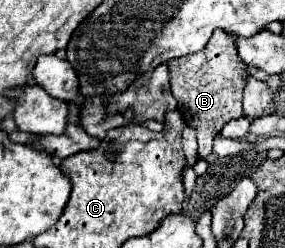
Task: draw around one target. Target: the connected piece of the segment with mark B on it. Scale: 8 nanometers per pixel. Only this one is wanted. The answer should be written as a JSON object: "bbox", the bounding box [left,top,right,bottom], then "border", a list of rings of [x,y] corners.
{"bbox":[170,31,256,157],"border":[[[216,31],[208,45],[186,57],[172,59],[170,67],[170,85],[178,101],[178,109],[184,121],[198,131],[198,153],[208,157],[212,153],[212,141],[220,133],[226,121],[242,117],[242,91],[248,77],[256,75],[256,69],[246,65],[236,51],[232,35],[226,31]]]}

